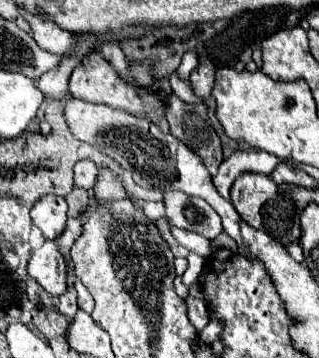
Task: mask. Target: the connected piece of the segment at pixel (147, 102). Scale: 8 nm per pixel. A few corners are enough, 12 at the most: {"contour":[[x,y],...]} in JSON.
{"contour":[[90,53],[70,77],[70,95],[162,123],[162,95],[124,81]]}

